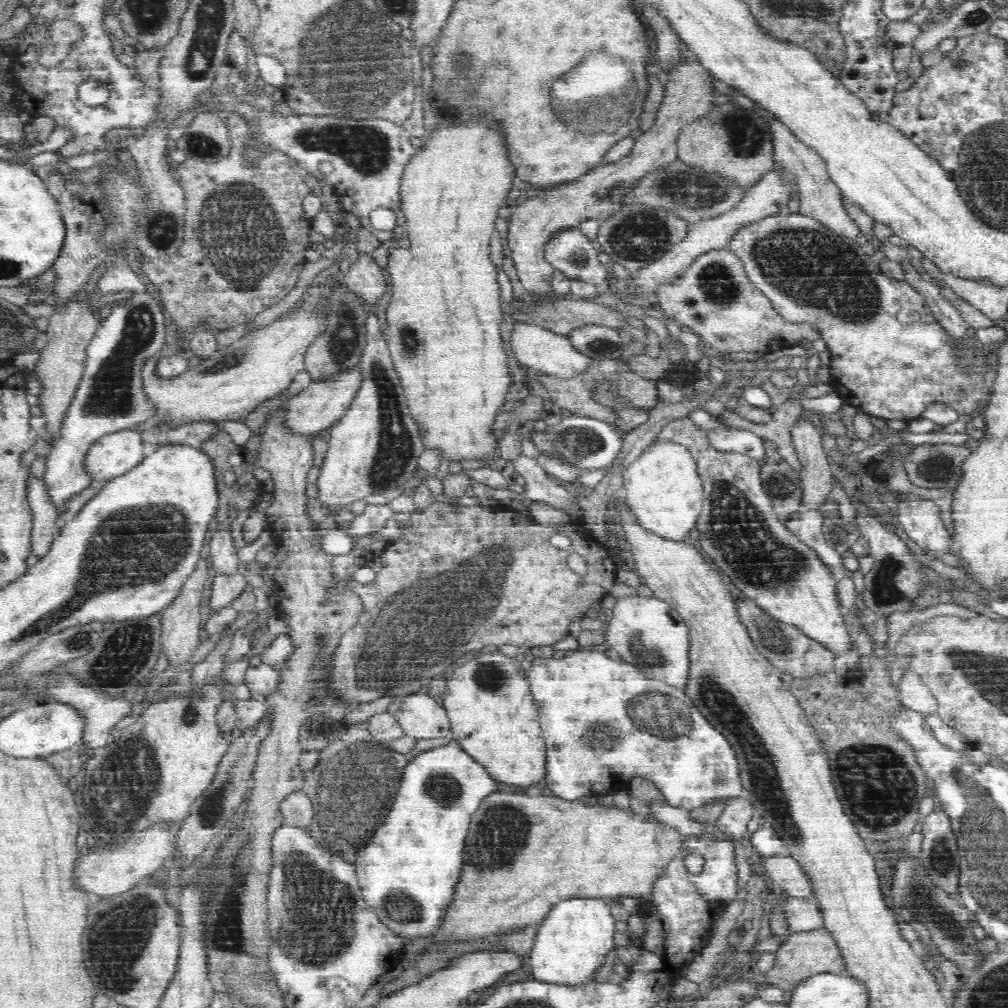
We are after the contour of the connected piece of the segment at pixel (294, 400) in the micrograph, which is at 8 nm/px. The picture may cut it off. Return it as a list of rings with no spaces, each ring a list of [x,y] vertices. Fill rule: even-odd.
[[[357,366],[344,375],[335,377],[330,383],[311,383],[300,394],[291,396],[286,404],[287,431],[305,436],[326,433],[348,410],[361,380],[361,372]]]

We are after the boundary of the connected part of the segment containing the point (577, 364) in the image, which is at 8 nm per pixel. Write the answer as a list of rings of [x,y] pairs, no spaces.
[[[515,321],[512,330],[510,351],[514,352],[521,368],[528,372],[546,373],[560,379],[572,379],[588,371],[594,362],[590,357],[577,352],[566,335],[556,335],[538,325],[522,321]]]

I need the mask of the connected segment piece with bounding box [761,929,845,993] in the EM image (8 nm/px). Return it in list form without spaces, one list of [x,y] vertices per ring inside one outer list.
[[[825,929],[791,933],[775,952],[775,963],[761,977],[761,982],[790,993],[800,981],[823,972],[835,975],[845,973],[844,959],[841,958],[840,949],[833,936]]]

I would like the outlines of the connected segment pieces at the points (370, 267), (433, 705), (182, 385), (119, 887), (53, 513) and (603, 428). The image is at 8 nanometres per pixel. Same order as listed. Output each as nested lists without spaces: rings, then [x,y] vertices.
[[[358,253],[356,262],[343,275],[338,276],[348,290],[354,291],[369,306],[376,306],[378,301],[386,292],[388,286],[388,275],[374,261],[370,253]]]
[[[418,691],[406,694],[395,717],[405,734],[417,739],[442,736],[442,738],[449,740],[453,736],[446,709],[434,697],[430,696],[429,693]]]
[[[294,312],[282,316],[278,322],[252,332],[248,338],[216,351],[199,366],[190,368],[171,381],[162,381],[156,368],[160,355],[152,356],[142,370],[144,392],[155,408],[155,415],[146,426],[167,424],[170,430],[180,425],[206,420],[239,420],[248,416],[264,400],[286,391],[294,378],[305,371],[305,352],[319,336],[329,329],[324,316],[312,312]]]
[[[152,826],[142,830],[142,832],[133,833],[132,836],[124,842],[122,848],[114,850],[100,850],[94,854],[88,854],[84,858],[80,857],[75,868],[76,887],[84,890],[88,888],[91,896],[116,896],[135,888],[140,878],[156,872],[156,870],[165,866],[172,854],[176,852],[174,844],[174,834],[166,830],[164,826]]]
[[[30,474],[27,480],[27,502],[32,511],[32,548],[30,554],[43,557],[48,554],[52,542],[59,534],[56,520],[59,520],[58,507],[52,503],[44,479],[36,479]]]
[[[566,413],[560,423],[548,426],[546,432],[531,432],[531,439],[540,454],[566,461],[580,470],[603,469],[612,463],[622,451],[624,435],[609,422],[602,422],[587,416]]]

